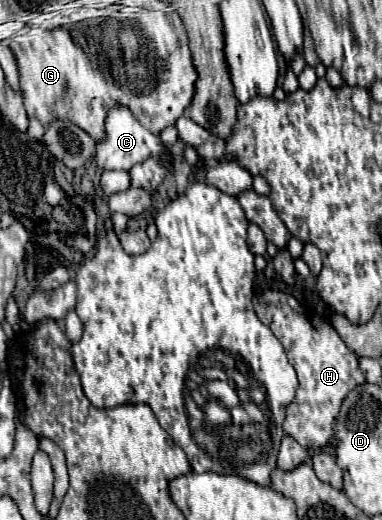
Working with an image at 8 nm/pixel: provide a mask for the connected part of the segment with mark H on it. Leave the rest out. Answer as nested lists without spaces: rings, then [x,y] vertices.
[[[264,291],[254,295],[252,305],[258,319],[278,337],[288,361],[298,373],[298,389],[294,401],[286,409],[284,433],[294,437],[302,447],[310,449],[310,453],[322,451],[328,445],[336,447],[336,435],[332,435],[336,411],[340,411],[340,403],[344,401],[344,395],[352,391],[352,387],[366,383],[366,377],[360,369],[360,357],[346,347],[332,325],[320,323],[320,327],[316,327],[307,312],[308,308],[302,311],[300,303],[288,293]]]

